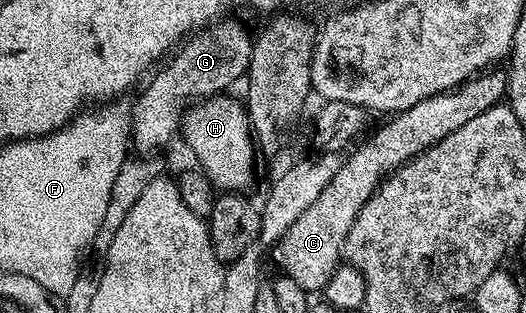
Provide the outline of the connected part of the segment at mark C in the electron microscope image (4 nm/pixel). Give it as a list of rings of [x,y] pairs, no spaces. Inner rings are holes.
[[[498,71],[479,72],[450,92],[424,98],[424,102],[416,102],[416,106],[407,112],[391,115],[387,119],[390,121],[380,125],[371,140],[360,148],[355,147],[349,153],[351,156],[347,155],[343,159],[340,170],[336,170],[336,178],[332,178],[332,182],[320,190],[316,200],[292,222],[292,226],[288,226],[286,233],[274,245],[272,255],[282,267],[281,275],[292,278],[292,282],[296,282],[296,286],[300,286],[307,294],[321,293],[342,260],[344,238],[364,202],[377,190],[387,174],[402,167],[407,160],[414,159],[421,152],[426,152],[436,142],[448,138],[448,134],[460,130],[460,126],[472,122],[476,114],[484,114],[484,110],[499,103],[506,96],[507,73]]]

